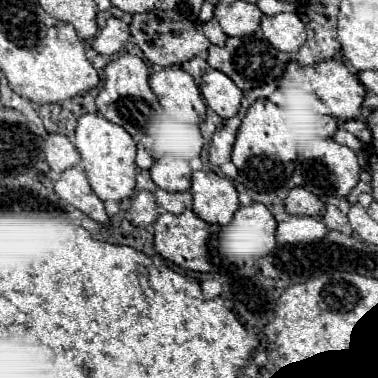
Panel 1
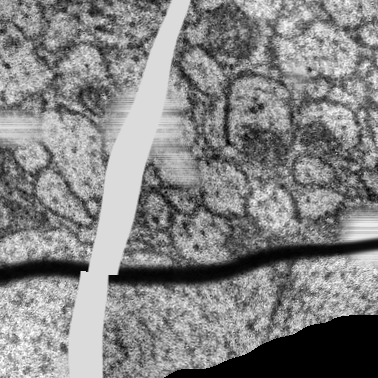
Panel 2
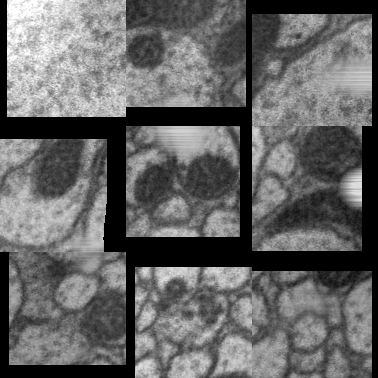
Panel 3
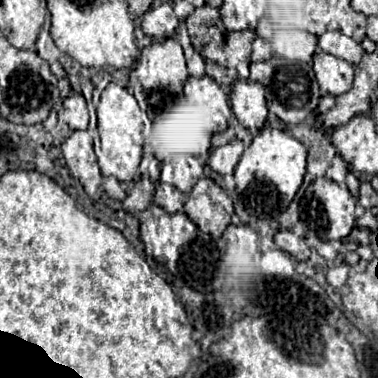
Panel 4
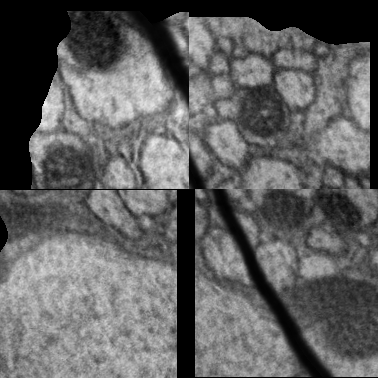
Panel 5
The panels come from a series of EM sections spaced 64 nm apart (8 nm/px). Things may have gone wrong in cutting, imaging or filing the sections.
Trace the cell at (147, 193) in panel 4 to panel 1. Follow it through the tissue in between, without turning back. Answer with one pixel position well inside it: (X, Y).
(146, 210)

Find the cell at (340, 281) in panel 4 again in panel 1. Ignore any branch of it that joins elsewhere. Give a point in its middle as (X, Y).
(371, 231)

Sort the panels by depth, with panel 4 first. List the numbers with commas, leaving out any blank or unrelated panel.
4, 5, 2, 1, 3

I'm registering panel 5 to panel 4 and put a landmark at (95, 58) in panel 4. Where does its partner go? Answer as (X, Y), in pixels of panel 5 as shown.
(126, 115)

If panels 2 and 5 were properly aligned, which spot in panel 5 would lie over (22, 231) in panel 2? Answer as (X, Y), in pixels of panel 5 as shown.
(62, 230)

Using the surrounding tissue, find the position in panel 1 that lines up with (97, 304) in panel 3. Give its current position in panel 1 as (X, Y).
(263, 45)

